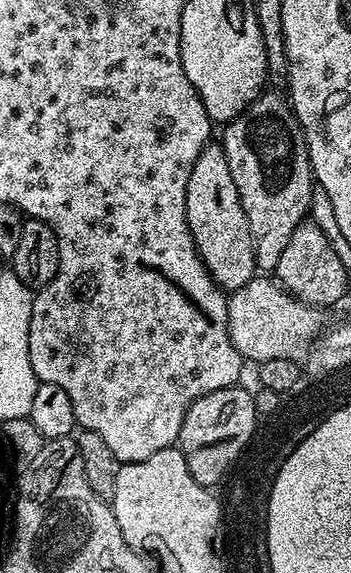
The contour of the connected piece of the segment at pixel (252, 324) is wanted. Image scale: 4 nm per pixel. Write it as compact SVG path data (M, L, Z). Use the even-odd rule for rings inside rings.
M257 275L243 287L232 290L229 302L229 334L233 346L240 351L246 362L260 363L271 359L295 360L298 355L306 354L310 338L322 332L320 308L307 305L292 293L288 293L276 280Z

